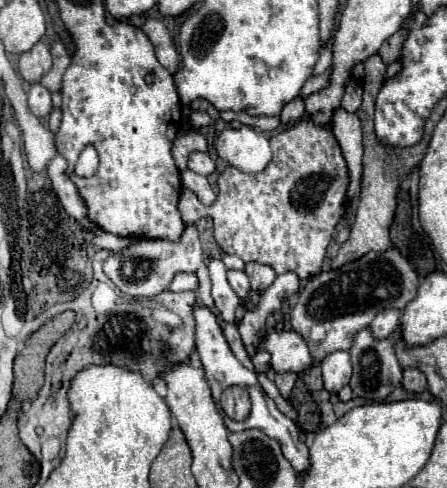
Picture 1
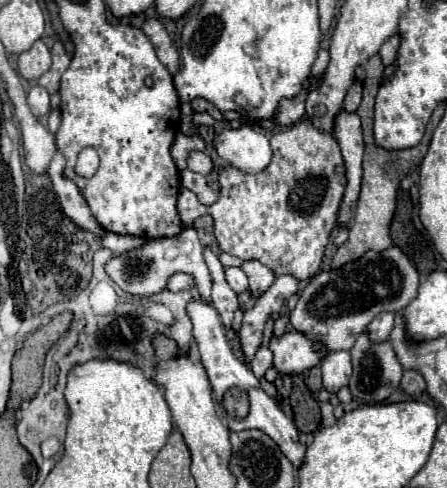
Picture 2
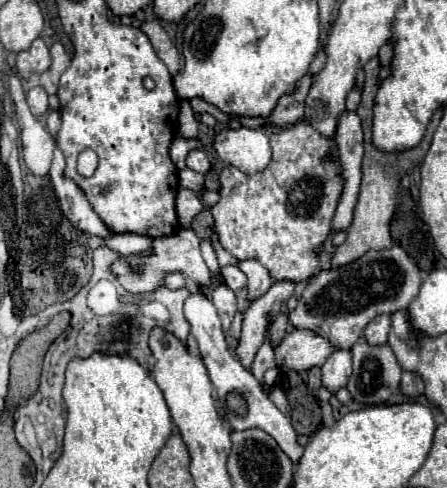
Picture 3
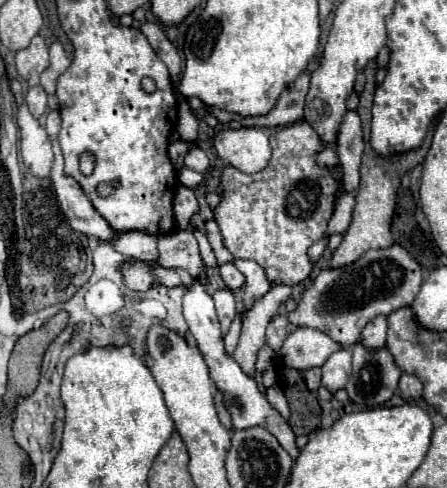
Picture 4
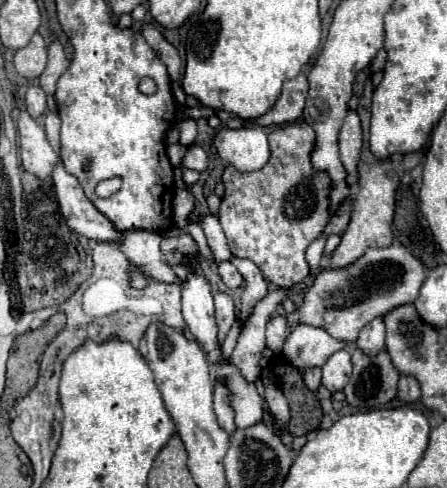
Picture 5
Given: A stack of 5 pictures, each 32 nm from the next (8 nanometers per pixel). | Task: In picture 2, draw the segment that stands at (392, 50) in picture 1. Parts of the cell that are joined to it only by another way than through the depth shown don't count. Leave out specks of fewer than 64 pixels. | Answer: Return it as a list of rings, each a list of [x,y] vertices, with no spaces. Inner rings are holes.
[[[394,34],[392,38],[388,38],[384,44],[382,44],[382,48],[380,48],[380,58],[382,58],[382,62],[386,64],[386,66],[390,66],[394,60],[396,60],[396,56],[398,56],[398,48],[400,48],[400,34]]]

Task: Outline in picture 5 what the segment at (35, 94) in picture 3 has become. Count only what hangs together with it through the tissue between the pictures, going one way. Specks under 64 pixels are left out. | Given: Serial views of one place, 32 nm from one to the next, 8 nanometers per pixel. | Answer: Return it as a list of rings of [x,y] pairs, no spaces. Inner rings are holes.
[[[30,86],[26,92],[26,110],[32,118],[38,118],[46,112],[46,92],[40,86]]]

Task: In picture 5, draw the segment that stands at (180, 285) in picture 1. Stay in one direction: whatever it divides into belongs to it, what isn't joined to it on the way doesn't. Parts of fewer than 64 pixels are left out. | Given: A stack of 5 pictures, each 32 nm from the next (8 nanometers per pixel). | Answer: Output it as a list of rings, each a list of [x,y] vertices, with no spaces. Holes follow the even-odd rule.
[[[128,230],[118,242],[120,250],[140,266],[154,280],[164,280],[166,284],[176,284],[178,276],[172,266],[168,266],[160,254],[160,236],[148,230]]]

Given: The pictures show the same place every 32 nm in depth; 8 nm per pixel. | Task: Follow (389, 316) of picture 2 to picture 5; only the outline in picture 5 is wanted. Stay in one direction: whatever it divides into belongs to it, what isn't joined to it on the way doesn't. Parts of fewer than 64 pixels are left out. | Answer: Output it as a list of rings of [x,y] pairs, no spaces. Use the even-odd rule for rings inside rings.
[[[378,316],[376,320],[368,322],[362,330],[360,336],[356,340],[356,346],[362,348],[366,354],[374,356],[380,350],[384,350],[384,336],[386,336],[386,326],[384,326],[384,318]]]

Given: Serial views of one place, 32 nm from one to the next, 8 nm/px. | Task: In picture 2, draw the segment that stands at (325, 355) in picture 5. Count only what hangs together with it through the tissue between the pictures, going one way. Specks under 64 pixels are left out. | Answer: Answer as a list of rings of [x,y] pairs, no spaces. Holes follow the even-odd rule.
[[[296,330],[272,336],[268,346],[274,354],[274,368],[280,374],[302,374],[322,360],[320,354],[312,350],[312,342]]]

